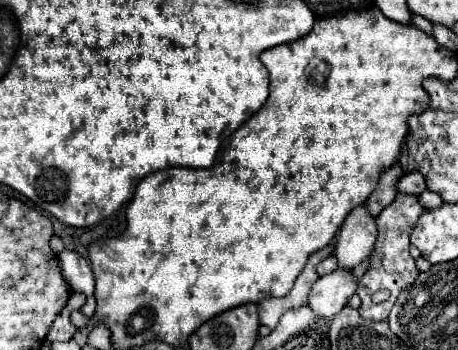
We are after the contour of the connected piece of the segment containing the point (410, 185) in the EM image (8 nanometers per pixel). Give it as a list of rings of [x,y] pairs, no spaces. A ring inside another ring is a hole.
[[[409,172],[405,174],[399,182],[397,182],[397,190],[399,192],[405,192],[405,194],[415,194],[419,196],[421,192],[427,190],[425,186],[425,176],[421,172]]]

